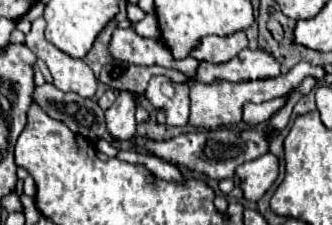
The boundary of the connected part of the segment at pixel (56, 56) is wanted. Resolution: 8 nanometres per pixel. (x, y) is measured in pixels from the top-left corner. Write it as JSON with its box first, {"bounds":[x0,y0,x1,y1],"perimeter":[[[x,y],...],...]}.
{"bounds":[26,19,98,97],"perimeter":[[[36,19],[32,23],[32,31],[26,35],[26,45],[36,53],[38,59],[48,65],[54,77],[54,85],[62,91],[74,91],[80,97],[94,97],[98,81],[92,69],[82,59],[72,59],[70,55],[48,43],[44,39],[44,27],[44,19]]]}

